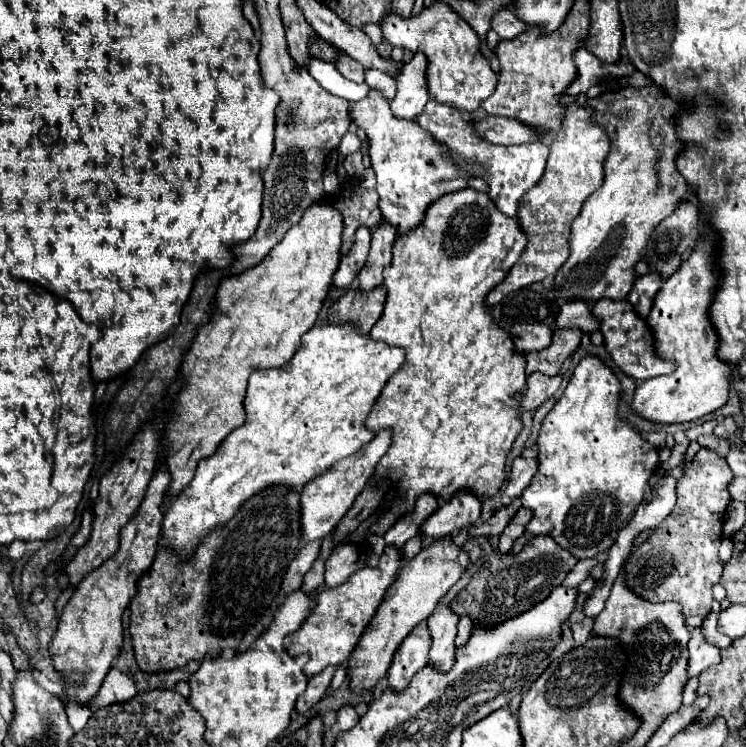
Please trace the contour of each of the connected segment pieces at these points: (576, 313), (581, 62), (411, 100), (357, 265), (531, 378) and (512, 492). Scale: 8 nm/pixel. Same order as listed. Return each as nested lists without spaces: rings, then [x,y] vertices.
[[[569,302],[561,308],[555,326],[579,326],[583,332],[595,332],[599,320],[591,314],[591,306],[585,302]]]
[[[583,46],[577,48],[577,52],[575,52],[575,64],[577,64],[579,76],[567,90],[567,94],[573,94],[573,96],[585,94],[591,86],[597,86],[605,80],[623,78],[623,76],[635,72],[635,68],[631,66],[627,56],[621,56],[619,62],[615,62],[615,64],[607,64],[607,62],[599,60],[595,54],[591,54],[589,50],[585,50]]]
[[[415,54],[411,62],[407,62],[397,74],[397,96],[391,102],[391,110],[397,118],[417,118],[423,112],[423,106],[429,102],[427,90],[427,58],[423,54]]]
[[[359,228],[355,234],[355,244],[351,252],[341,258],[341,264],[333,276],[335,288],[347,288],[353,282],[353,278],[363,268],[363,262],[367,260],[367,250],[369,250],[369,230]]]
[[[562,370],[555,378],[545,376],[545,374],[537,374],[537,372],[529,374],[527,376],[527,394],[523,394],[523,398],[521,398],[523,412],[535,410],[547,398],[551,398],[557,392],[557,388],[559,388],[559,384],[563,380],[564,373],[565,371]]]
[[[517,458],[513,462],[513,470],[511,470],[511,478],[509,484],[505,488],[505,496],[509,498],[517,498],[523,494],[523,490],[527,488],[527,484],[531,484],[535,472],[539,468],[537,458]]]

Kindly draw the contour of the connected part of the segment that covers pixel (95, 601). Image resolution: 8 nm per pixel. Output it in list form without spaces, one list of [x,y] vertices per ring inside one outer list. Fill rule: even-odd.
[[[159,464],[137,514],[121,530],[119,550],[79,582],[71,600],[63,608],[55,640],[51,642],[53,662],[55,668],[63,672],[67,678],[83,682],[83,688],[67,690],[69,702],[89,704],[89,700],[99,692],[105,674],[113,666],[113,658],[117,658],[117,654],[121,652],[123,646],[121,614],[131,602],[131,598],[137,594],[139,578],[151,568],[151,562],[155,560],[155,552],[161,538],[165,490],[169,488],[169,484],[171,484],[169,470],[165,468],[165,464]]]

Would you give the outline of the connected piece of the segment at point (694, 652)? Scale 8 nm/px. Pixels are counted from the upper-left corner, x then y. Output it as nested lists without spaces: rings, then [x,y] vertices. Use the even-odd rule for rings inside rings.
[[[701,628],[693,630],[693,636],[689,640],[689,678],[699,676],[703,670],[707,670],[713,664],[721,662],[721,650],[713,644],[709,644],[703,636]]]

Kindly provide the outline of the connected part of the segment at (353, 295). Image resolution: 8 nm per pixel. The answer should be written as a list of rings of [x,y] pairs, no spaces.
[[[377,286],[371,292],[349,290],[329,308],[329,322],[337,324],[351,320],[361,326],[361,332],[369,332],[383,312],[385,296],[387,292],[383,286]]]

